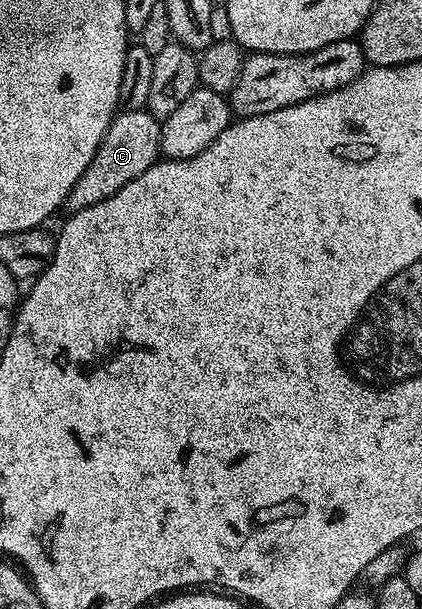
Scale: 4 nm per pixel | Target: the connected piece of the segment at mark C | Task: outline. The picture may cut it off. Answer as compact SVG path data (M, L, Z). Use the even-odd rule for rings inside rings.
M145 109L141 111L119 110L114 120L108 125L104 133L104 141L100 149L96 149L96 157L84 169L84 177L72 185L72 193L68 193L64 207L67 212L73 213L80 209L88 209L88 205L96 205L96 201L104 201L104 197L112 197L128 181L136 181L144 169L159 162L162 155L162 123L152 113Z

